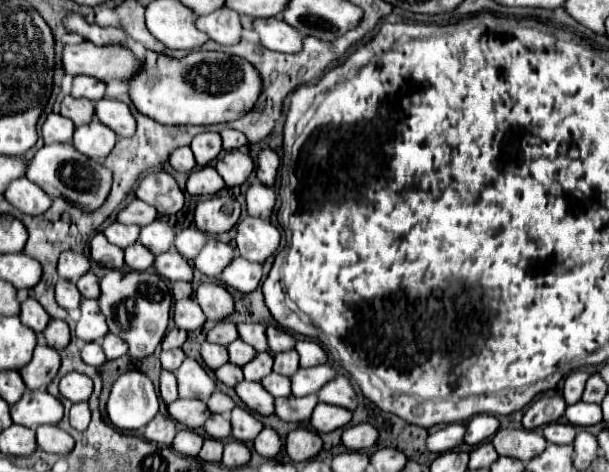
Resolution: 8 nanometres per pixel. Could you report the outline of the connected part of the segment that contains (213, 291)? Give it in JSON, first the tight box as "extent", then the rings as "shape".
{"extent":[195,282,235,322],"shape":[[[213,282],[201,284],[197,288],[195,298],[197,298],[201,310],[205,312],[205,316],[213,322],[227,320],[235,312],[235,300],[233,300],[231,292],[221,284],[213,284]]]}

